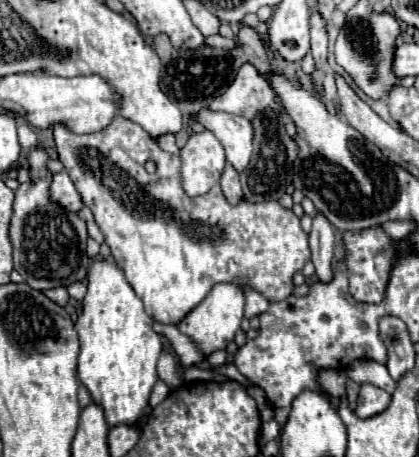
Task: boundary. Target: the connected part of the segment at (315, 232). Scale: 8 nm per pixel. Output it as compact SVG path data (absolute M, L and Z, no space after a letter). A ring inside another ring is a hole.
M320 211L314 215L312 231L310 231L310 251L312 251L312 263L316 267L316 279L320 283L332 281L332 249L334 249L334 227L320 215Z

